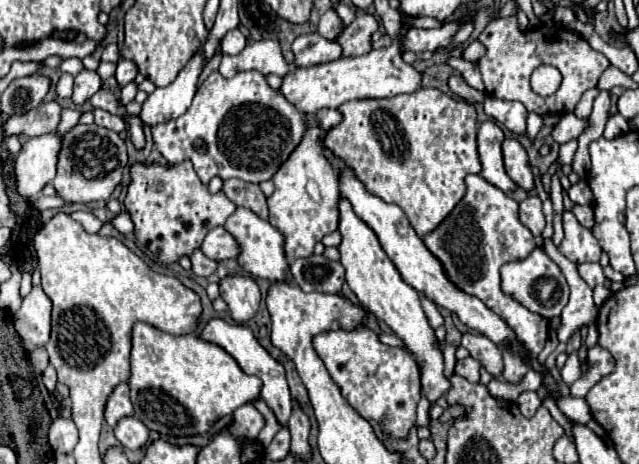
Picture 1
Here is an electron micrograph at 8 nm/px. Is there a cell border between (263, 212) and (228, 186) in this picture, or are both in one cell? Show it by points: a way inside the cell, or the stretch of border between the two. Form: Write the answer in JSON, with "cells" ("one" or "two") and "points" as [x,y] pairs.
{"cells":"one","points":[[244,187]]}

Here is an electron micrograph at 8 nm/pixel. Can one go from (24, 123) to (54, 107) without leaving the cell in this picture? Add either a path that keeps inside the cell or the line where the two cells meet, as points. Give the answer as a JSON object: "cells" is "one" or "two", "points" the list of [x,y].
{"cells":"one","points":[[38,114]]}

